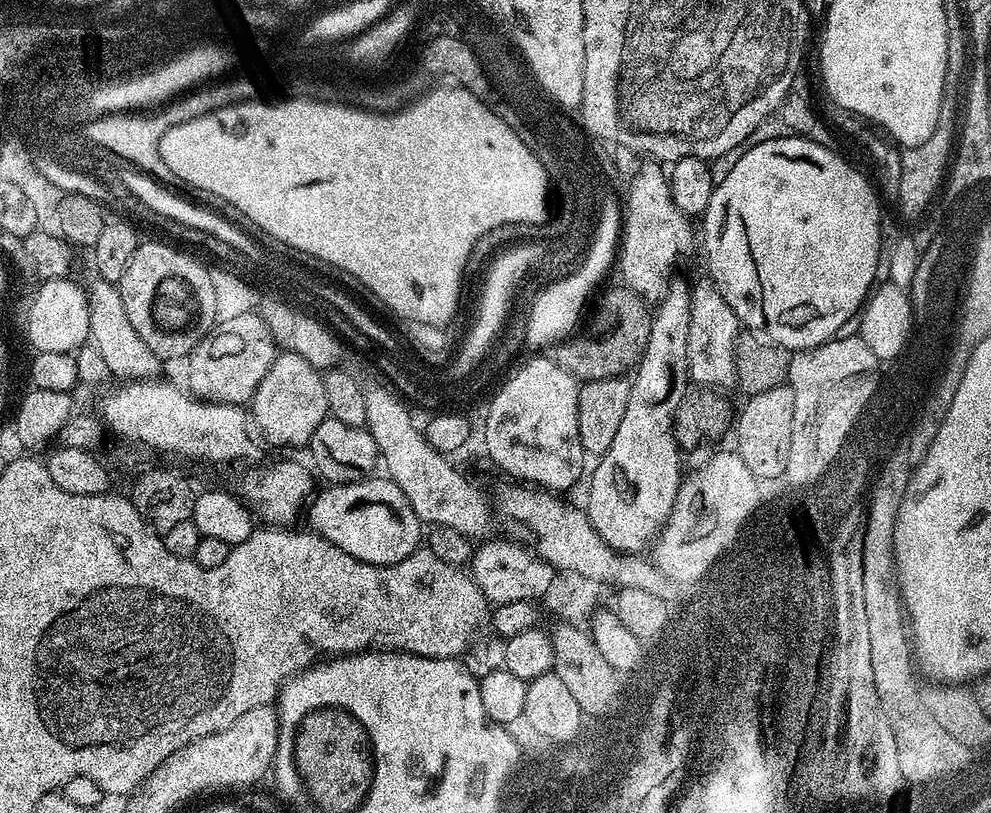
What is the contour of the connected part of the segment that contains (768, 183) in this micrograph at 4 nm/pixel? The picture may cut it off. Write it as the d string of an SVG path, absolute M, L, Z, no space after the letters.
M803 136L794 137L782 137L774 138L772 141L762 142L760 145L754 145L752 147L745 147L745 154L742 158L735 163L735 167L731 169L731 173L727 175L722 182L718 182L714 185L712 193L710 194L710 202L706 206L702 217L702 223L704 223L704 236L702 232L702 248L704 244L704 252L708 255L708 272L713 284L722 294L722 298L726 298L726 302L730 302L730 310L734 310L734 314L740 319L741 325L745 329L753 328L756 332L765 332L769 336L773 345L779 346L781 349L799 350L802 348L813 348L819 344L825 344L827 340L833 339L841 331L840 328L848 319L855 317L857 313L864 307L864 301L868 299L870 293L873 291L874 285L877 283L875 278L875 271L878 270L878 264L882 261L882 241L880 237L880 218L882 213L882 206L880 206L880 200L876 197L876 192L872 189L872 184L855 168L852 164L847 164L842 157L839 156L839 151L827 148L821 144L815 144L812 140L806 140Z

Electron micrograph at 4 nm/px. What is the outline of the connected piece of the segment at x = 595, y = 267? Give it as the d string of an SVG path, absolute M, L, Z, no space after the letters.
M617 196L610 198L610 200L604 204L598 238L596 238L596 242L594 242L594 248L592 248L592 252L590 252L588 262L584 264L584 268L576 274L576 278L570 278L570 280L566 280L566 282L562 282L562 284L556 284L554 288L550 288L546 294L542 294L542 296L539 296L537 301L535 301L530 319L530 330L528 330L527 337L527 341L530 341L529 351L540 352L550 348L548 345L548 326L556 326L556 320L574 320L574 318L583 317L588 298L593 291L593 294L597 291L596 286L601 282L611 266L613 269L618 256L621 231L622 206Z

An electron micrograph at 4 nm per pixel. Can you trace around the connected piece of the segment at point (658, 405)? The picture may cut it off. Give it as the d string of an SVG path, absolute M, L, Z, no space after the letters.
M676 278L669 283L668 293L664 299L655 305L654 315L648 326L648 341L630 380L630 398L626 402L626 414L622 414L622 423L614 433L614 442L610 442L610 450L606 450L606 454L595 461L596 469L593 470L592 481L588 484L586 511L590 522L594 530L598 530L600 537L615 552L621 554L643 553L656 540L658 533L668 521L680 488L682 449L676 443L676 431L672 428L672 420L676 416L678 406L690 391L686 341L690 334L691 297L689 281Z

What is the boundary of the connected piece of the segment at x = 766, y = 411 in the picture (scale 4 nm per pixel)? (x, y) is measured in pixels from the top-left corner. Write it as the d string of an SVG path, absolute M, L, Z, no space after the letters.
M787 383L780 384L774 389L754 394L744 400L744 409L739 409L734 420L734 433L736 432L736 451L743 462L760 476L776 476L786 470L786 454L790 454L790 426L794 422L794 394Z

